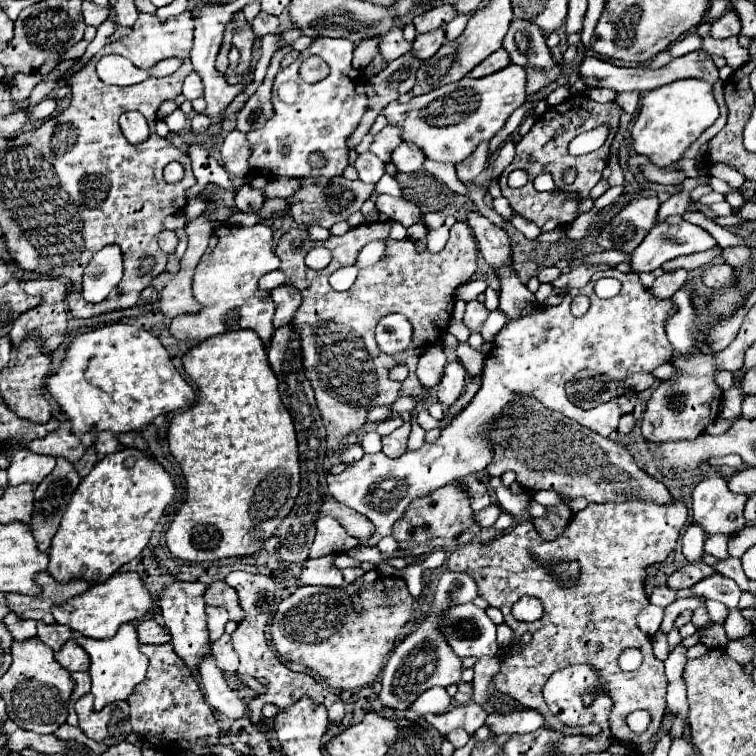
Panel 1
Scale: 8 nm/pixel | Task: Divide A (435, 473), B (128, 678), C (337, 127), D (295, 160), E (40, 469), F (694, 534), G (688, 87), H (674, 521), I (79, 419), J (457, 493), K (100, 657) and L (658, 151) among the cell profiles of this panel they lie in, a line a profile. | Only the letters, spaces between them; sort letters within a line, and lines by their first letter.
A
B K
C D
E
F
G L
H
I
J

